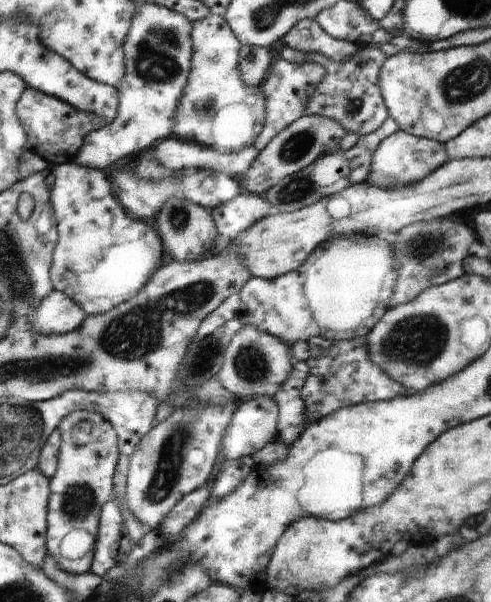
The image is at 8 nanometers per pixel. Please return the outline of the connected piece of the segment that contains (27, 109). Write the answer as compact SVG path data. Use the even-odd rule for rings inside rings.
M29 87L26 88L16 106L16 114L26 129L31 153L41 156L50 168L59 164L75 162L85 139L93 131L107 123L94 113L77 110L70 103L57 96L47 95L45 92Z

